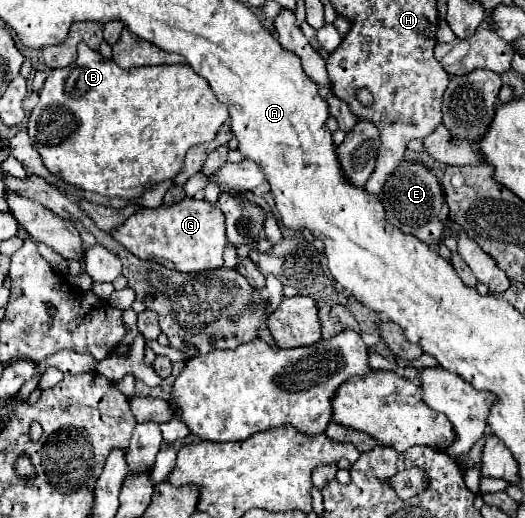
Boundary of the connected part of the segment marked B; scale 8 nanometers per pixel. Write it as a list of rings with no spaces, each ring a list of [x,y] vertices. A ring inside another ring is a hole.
[[[79,43],[75,63],[53,69],[47,77],[39,93],[39,103],[29,115],[29,135],[43,165],[65,183],[105,197],[129,201],[141,197],[161,181],[175,179],[183,169],[185,153],[193,145],[213,141],[227,119],[227,107],[215,99],[207,81],[187,63],[121,69],[113,59],[105,59],[85,43]]]

